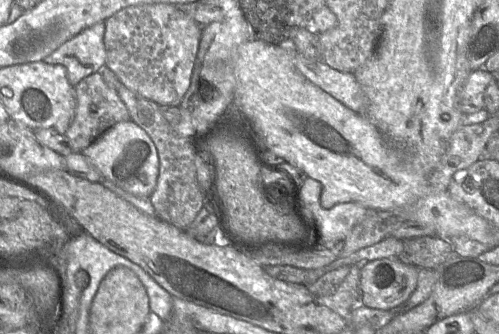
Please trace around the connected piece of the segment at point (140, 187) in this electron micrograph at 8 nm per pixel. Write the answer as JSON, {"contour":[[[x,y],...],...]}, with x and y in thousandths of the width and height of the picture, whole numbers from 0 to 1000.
{"contour":[[[265,359],[228,371],[170,443],[164,461],[208,536],[271,587],[301,590],[313,560],[319,521],[315,446],[297,401]]]}

